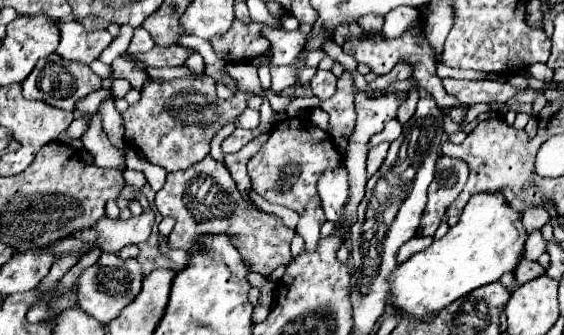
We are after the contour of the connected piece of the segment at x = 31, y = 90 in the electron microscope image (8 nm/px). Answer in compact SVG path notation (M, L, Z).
M51 53L45 59L39 59L39 63L35 65L35 69L31 71L31 75L23 81L23 95L25 99L39 99L47 105L65 109L65 111L73 111L75 103L85 97L91 91L101 89L101 77L95 75L89 65L85 63L69 63L67 59L61 59L61 55Z

